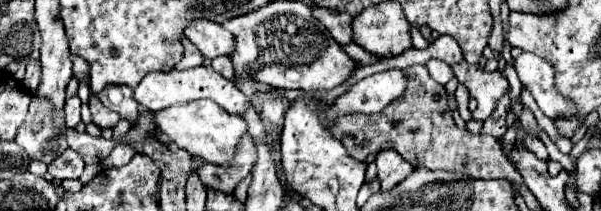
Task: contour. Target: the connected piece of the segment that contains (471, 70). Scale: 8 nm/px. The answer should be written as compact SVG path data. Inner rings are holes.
M465 59L461 63L455 63L451 69L459 83L463 83L469 89L471 97L477 101L473 119L487 119L497 107L501 95L509 89L507 79L499 71L487 73L479 65L467 65Z

